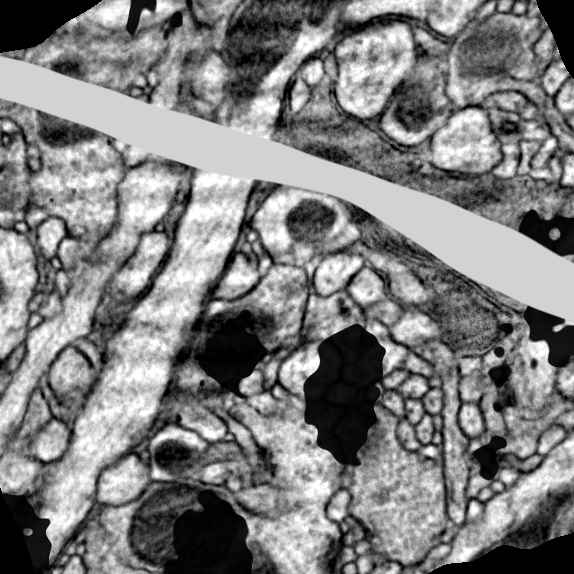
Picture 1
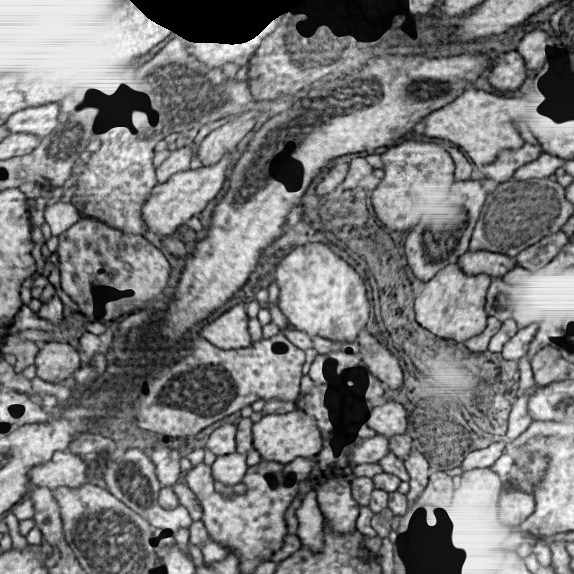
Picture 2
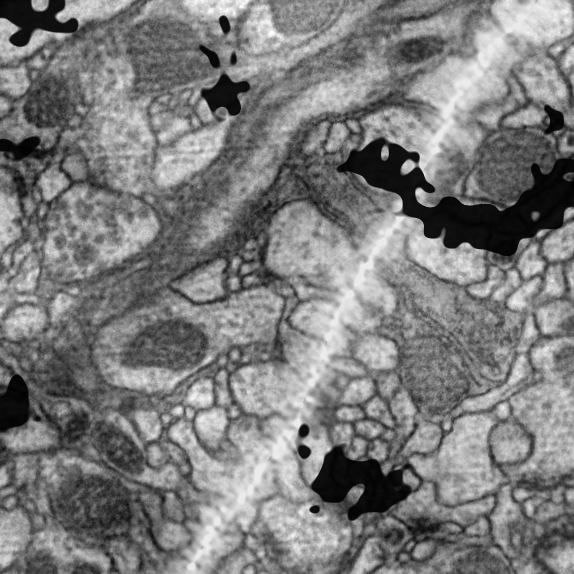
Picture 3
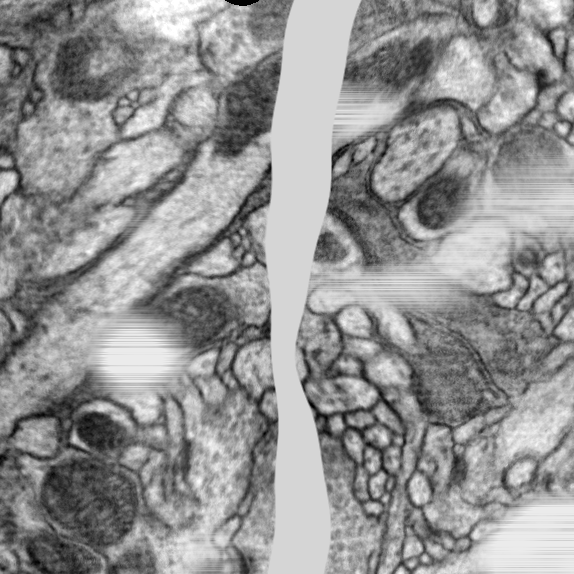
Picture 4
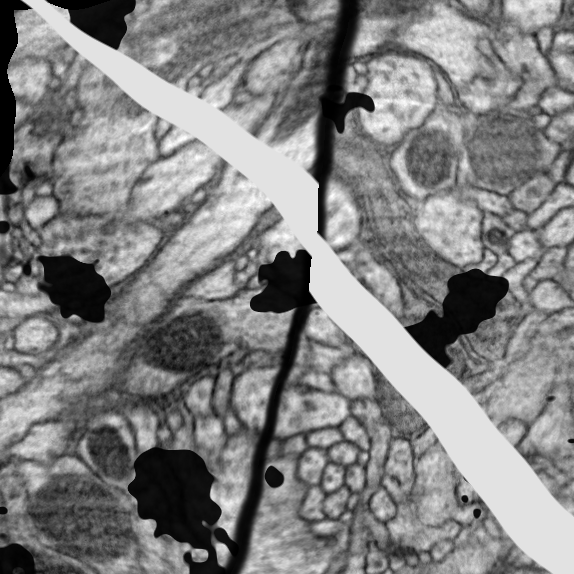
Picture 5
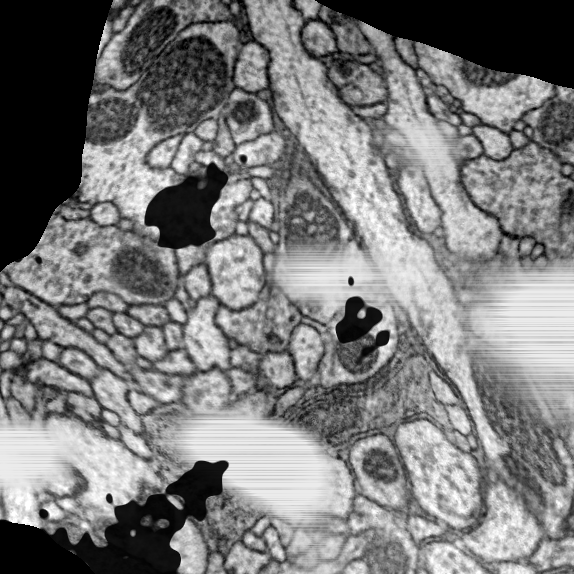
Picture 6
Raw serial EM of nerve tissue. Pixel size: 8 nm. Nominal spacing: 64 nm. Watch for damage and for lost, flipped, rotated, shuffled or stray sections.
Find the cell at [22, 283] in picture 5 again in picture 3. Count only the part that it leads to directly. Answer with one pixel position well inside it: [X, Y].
[24, 283]

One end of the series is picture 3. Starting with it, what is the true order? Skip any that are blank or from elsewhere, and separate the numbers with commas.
3, 2, 5, 4, 1, 6

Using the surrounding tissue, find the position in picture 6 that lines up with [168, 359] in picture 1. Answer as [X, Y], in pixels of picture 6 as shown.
[325, 164]

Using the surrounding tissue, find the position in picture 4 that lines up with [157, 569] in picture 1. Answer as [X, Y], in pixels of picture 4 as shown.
[59, 528]

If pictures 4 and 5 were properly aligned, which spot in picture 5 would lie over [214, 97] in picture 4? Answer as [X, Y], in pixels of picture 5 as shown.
[301, 49]

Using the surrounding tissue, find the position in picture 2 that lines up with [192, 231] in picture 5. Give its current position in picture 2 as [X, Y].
[198, 262]

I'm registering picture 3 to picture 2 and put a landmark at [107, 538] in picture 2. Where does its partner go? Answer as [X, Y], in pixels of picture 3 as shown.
[87, 501]

